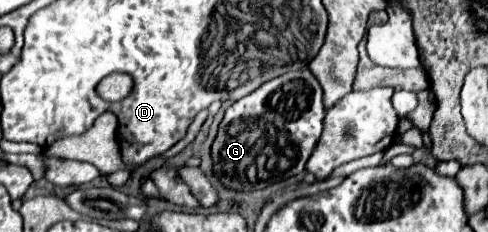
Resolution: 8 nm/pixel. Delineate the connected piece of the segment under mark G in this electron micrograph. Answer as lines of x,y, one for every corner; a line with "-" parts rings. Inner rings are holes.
308,67
286,73
282,77
276,77
274,81
268,81
266,85
260,85
254,93
238,99
226,109
224,121
220,123
218,135
212,145
214,175
218,177
222,185
230,189
254,191
254,189
264,189
272,183
278,183
302,173
308,157
312,155
320,139
324,115
326,115
326,109
322,103
322,87

